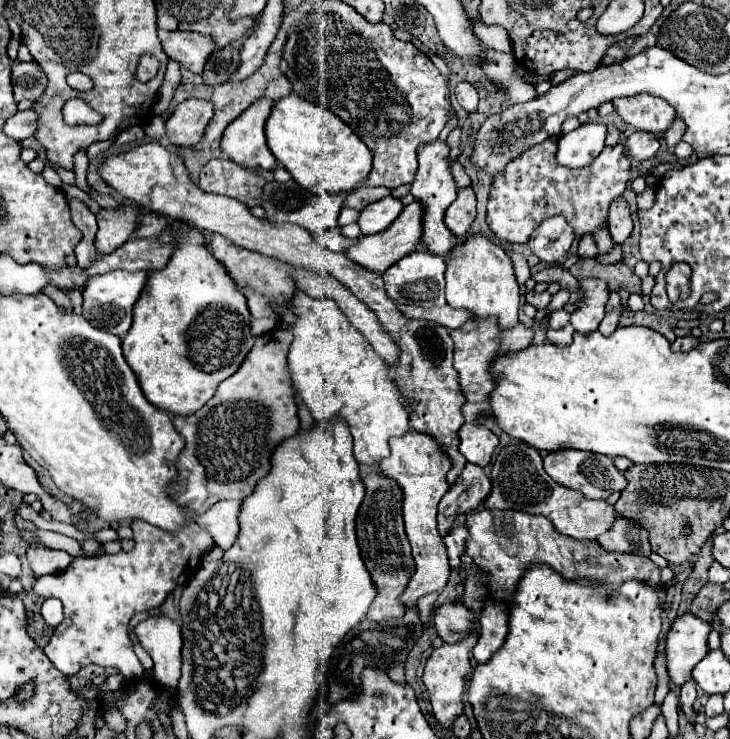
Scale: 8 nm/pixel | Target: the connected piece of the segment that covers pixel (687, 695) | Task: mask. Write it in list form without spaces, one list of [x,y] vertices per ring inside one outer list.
[[[689,679],[679,693],[679,701],[681,701],[681,709],[685,711],[685,715],[695,723],[695,711],[693,711],[693,701],[695,701],[695,681]]]

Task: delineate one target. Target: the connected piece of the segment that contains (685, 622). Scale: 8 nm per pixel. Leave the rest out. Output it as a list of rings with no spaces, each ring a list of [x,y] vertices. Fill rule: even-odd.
[[[685,613],[673,621],[673,627],[667,635],[667,647],[665,647],[667,669],[673,685],[681,687],[691,677],[691,669],[709,651],[707,639],[711,631],[713,625],[693,613]]]

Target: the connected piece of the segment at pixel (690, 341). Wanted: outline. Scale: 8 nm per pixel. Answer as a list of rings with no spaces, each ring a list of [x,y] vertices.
[[[687,335],[687,337],[677,337],[673,343],[671,343],[671,349],[673,351],[691,351],[693,347],[699,345],[699,339],[695,339],[693,335]]]

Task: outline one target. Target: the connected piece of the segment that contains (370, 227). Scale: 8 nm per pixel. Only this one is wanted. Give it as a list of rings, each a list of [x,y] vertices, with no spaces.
[[[389,195],[389,197],[383,197],[381,201],[375,201],[375,203],[367,205],[359,213],[357,223],[363,231],[363,235],[373,235],[373,233],[379,233],[379,231],[387,229],[397,219],[401,209],[403,209],[401,201]]]

